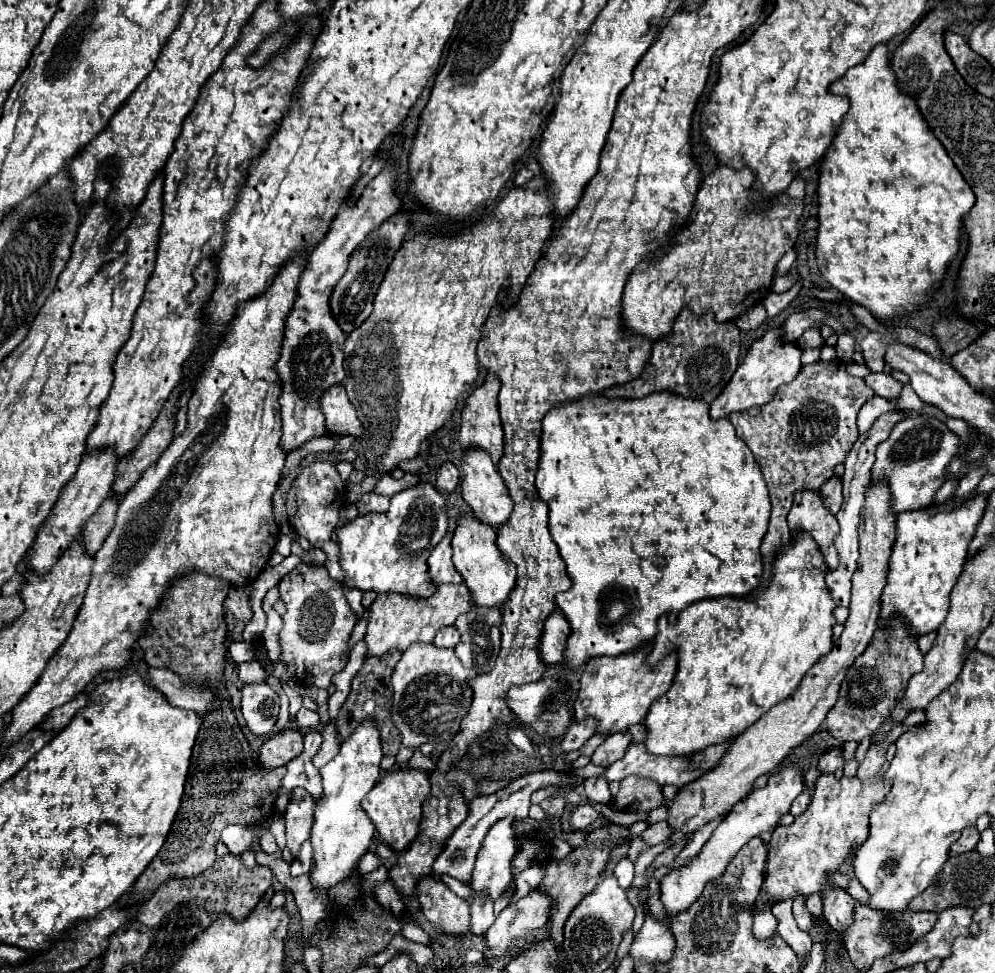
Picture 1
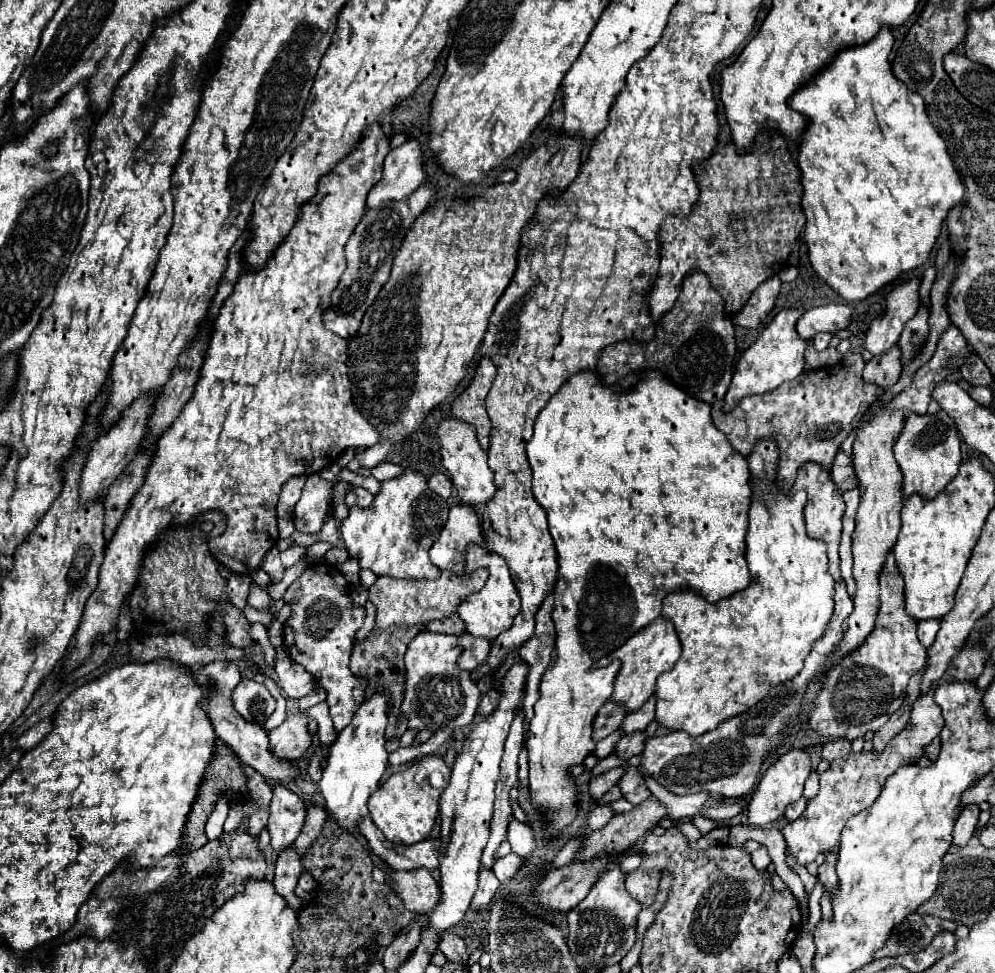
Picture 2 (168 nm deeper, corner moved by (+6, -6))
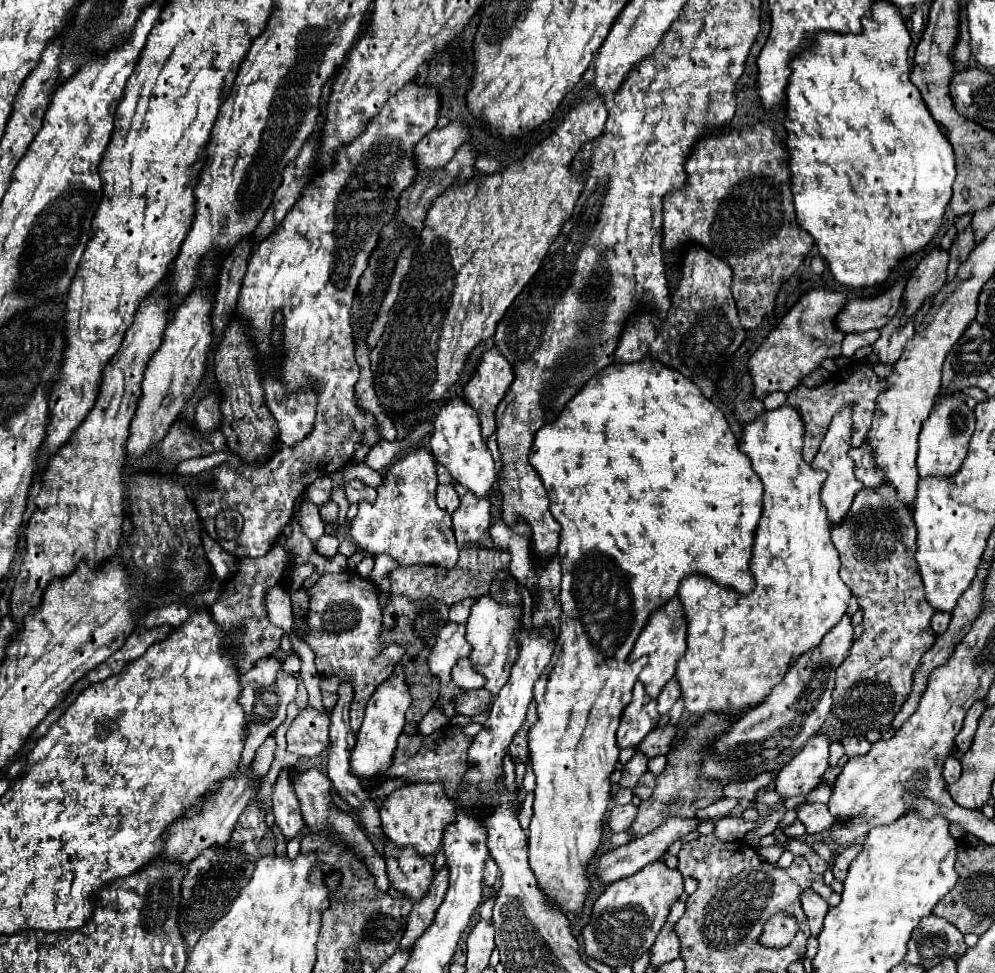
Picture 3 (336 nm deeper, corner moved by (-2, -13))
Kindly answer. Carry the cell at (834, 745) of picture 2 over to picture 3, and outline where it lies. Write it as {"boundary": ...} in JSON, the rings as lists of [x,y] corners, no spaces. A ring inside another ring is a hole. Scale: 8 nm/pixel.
{"boundary":[[[850,735],[850,737],[844,737],[842,739],[842,747],[844,747],[844,753],[848,757],[860,757],[860,755],[866,755],[870,751],[870,743],[866,741],[866,737],[862,735]]]}

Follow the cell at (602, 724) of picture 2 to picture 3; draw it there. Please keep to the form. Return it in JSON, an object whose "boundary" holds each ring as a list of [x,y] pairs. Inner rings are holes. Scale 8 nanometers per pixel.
{"boundary":[[[636,681],[634,695],[630,705],[624,709],[620,727],[618,727],[618,747],[636,747],[658,723],[656,699],[650,699],[644,691],[644,685]]]}

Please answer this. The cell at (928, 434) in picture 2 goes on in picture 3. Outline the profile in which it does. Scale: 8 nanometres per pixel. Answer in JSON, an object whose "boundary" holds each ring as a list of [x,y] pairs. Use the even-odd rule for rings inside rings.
{"boundary":[[[950,397],[950,401],[942,401],[942,405],[934,405],[928,419],[920,431],[920,449],[916,457],[916,467],[920,477],[954,477],[968,453],[968,441],[974,431],[974,411],[966,407],[958,397]]]}

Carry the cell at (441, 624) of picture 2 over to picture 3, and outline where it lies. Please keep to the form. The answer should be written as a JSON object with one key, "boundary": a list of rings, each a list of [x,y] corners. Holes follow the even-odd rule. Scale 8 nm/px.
{"boundary":[[[464,599],[464,601],[460,601],[460,603],[456,603],[456,605],[452,605],[450,607],[450,613],[448,613],[448,621],[450,623],[466,623],[466,619],[468,619],[468,613],[470,613],[470,605],[474,603],[474,599]]]}

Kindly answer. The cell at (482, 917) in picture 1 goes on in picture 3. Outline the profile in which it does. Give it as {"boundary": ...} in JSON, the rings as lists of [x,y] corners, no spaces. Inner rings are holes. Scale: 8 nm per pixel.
{"boundary":[[[488,859],[486,861],[486,869],[484,869],[484,885],[486,887],[494,887],[496,875],[498,875],[498,865],[492,859]]]}

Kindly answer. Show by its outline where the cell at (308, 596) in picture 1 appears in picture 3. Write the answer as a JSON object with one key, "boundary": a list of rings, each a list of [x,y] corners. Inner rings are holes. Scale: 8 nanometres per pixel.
{"boundary":[[[356,571],[322,575],[308,591],[310,605],[306,611],[308,633],[306,643],[314,651],[314,665],[320,675],[334,675],[342,683],[350,681],[354,685],[354,699],[350,703],[350,727],[358,733],[364,717],[364,709],[374,693],[374,689],[386,681],[386,675],[392,675],[396,661],[402,657],[402,645],[396,645],[396,657],[392,657],[394,647],[380,649],[378,633],[382,627],[382,613],[378,607],[376,587],[368,577],[358,575]]]}

